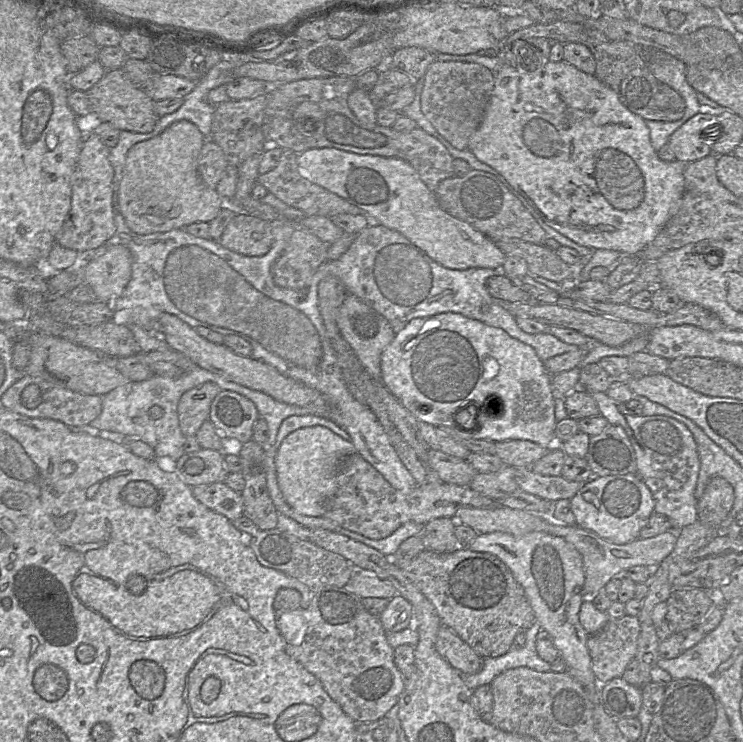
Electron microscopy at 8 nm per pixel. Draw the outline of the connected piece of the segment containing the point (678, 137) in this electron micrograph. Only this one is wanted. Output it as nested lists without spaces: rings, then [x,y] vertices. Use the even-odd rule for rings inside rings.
[[[697,113],[670,136],[667,145],[676,160],[694,162],[712,153],[710,136],[707,134],[716,123],[716,116]]]

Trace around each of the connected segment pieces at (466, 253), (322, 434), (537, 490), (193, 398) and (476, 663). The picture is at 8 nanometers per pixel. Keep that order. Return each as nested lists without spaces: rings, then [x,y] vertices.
[[[315,148],[298,154],[297,165],[311,182],[359,207],[372,223],[401,233],[442,266],[502,271],[507,255],[482,232],[444,211],[434,192],[407,161],[337,148]]]
[[[324,426],[299,428],[282,441],[275,458],[278,486],[285,501],[299,514],[306,516],[322,516],[326,503],[334,494],[337,487],[337,473],[341,461],[355,453],[351,441],[344,440]]]
[[[516,468],[515,478],[519,490],[551,501],[571,499],[585,484],[568,481],[561,475],[544,476],[532,468]]]
[[[212,382],[186,391],[178,402],[179,426],[184,436],[195,436],[201,425],[208,420],[213,399],[221,389]]]
[[[441,625],[438,631],[436,650],[454,669],[463,674],[476,674],[483,666],[484,658],[446,626]]]

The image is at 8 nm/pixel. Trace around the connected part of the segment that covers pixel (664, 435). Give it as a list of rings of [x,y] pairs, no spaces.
[[[593,392],[590,394],[599,407],[600,415],[604,416],[611,425],[622,426],[629,437],[636,456],[636,473],[652,494],[654,512],[666,516],[674,531],[679,531],[683,527],[694,523],[697,520],[698,503],[698,500],[694,496],[694,492],[700,468],[700,460],[696,441],[687,426],[678,420],[665,415],[631,415],[628,413],[625,403],[612,399],[607,393]]]

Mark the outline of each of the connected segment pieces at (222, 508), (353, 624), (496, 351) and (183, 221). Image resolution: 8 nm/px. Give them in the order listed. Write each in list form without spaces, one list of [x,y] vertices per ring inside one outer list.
[[[224,482],[192,487],[192,494],[200,503],[224,515],[231,522],[243,515],[241,493],[234,491]]]
[[[324,587],[313,593],[306,609],[299,607],[277,619],[290,657],[321,682],[356,724],[383,718],[398,703],[405,686],[379,617],[370,614],[361,599],[344,587]]]
[[[444,312],[430,317],[412,319],[401,331],[396,333],[392,342],[385,348],[381,357],[381,382],[408,409],[418,421],[434,426],[444,426],[458,430],[460,437],[485,439],[494,442],[506,440],[530,440],[543,447],[553,447],[556,441],[555,400],[551,377],[535,349],[513,338],[503,329],[487,325],[479,320],[468,318],[461,313]]]
[[[180,120],[158,136],[129,149],[118,192],[118,204],[132,232],[147,235],[185,229],[192,223],[210,223],[217,217],[226,201],[216,189],[206,186],[198,174],[198,157],[206,140],[196,125]]]

